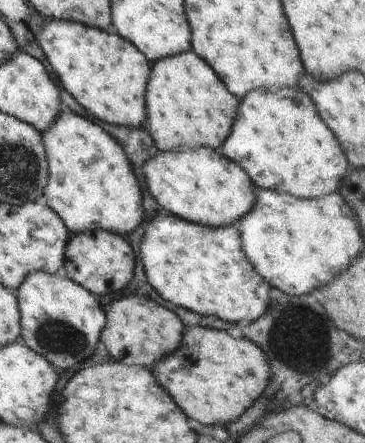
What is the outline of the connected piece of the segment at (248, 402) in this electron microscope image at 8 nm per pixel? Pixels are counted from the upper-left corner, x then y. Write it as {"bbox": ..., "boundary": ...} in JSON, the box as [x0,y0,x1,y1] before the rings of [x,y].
{"bbox":[151,326,272,426],"boundary":[[[206,326],[187,328],[178,349],[164,356],[151,372],[186,417],[205,426],[237,420],[265,392],[272,379],[271,365],[259,345]]]}

